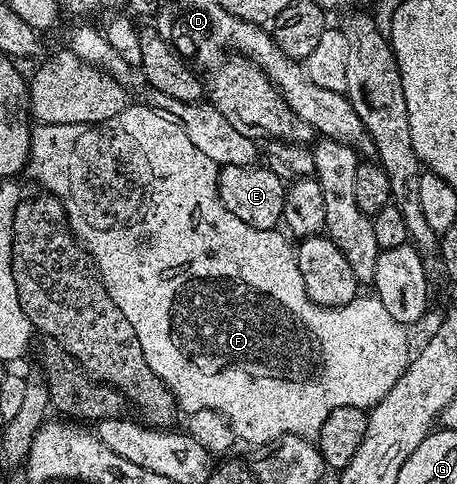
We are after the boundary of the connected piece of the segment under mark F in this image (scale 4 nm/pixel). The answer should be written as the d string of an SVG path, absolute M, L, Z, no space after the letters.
M147 102L128 103L125 110L100 124L39 122L31 129L29 173L43 187L40 189L55 196L65 206L67 223L75 233L75 239L94 260L109 298L113 298L113 302L117 302L117 310L129 318L129 326L133 326L133 334L137 334L137 342L141 342L149 370L153 370L153 374L157 374L157 378L161 378L165 387L174 394L176 405L182 411L184 408L187 414L201 410L221 413L236 437L247 444L266 446L283 436L318 437L325 418L329 418L333 410L341 406L370 410L377 402L381 402L381 398L385 398L385 394L389 394L389 390L393 390L393 382L401 378L409 363L408 329L395 321L393 314L381 306L378 296L374 294L360 294L347 304L340 304L338 308L314 304L309 294L305 294L305 282L297 266L295 248L290 244L292 241L275 228L254 228L241 222L237 214L229 214L229 210L225 210L219 201L219 170L220 165L215 164L213 158L205 158L205 154L193 146L189 134L185 134L177 122L165 118Z

